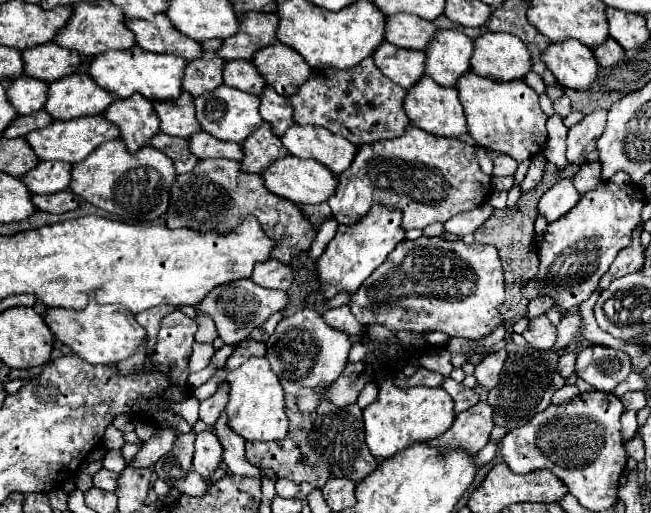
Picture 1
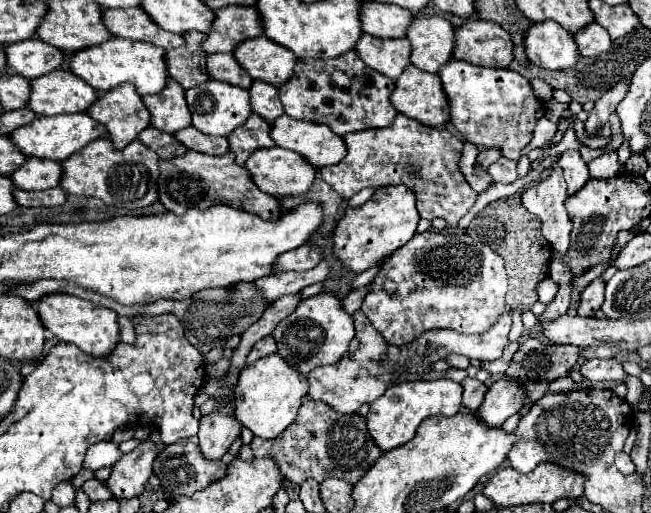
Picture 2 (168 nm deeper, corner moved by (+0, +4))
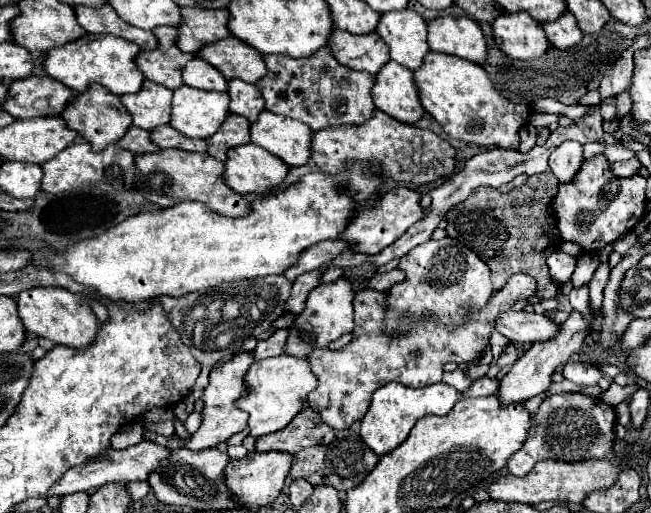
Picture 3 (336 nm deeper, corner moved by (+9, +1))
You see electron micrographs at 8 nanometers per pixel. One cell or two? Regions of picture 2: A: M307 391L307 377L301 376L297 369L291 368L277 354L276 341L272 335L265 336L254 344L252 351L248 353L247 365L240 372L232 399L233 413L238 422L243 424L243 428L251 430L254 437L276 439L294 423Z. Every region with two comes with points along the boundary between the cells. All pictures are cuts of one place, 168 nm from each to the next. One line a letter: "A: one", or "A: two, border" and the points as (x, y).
A: two, border (276, 353), (263, 355), (255, 361), (247, 363)

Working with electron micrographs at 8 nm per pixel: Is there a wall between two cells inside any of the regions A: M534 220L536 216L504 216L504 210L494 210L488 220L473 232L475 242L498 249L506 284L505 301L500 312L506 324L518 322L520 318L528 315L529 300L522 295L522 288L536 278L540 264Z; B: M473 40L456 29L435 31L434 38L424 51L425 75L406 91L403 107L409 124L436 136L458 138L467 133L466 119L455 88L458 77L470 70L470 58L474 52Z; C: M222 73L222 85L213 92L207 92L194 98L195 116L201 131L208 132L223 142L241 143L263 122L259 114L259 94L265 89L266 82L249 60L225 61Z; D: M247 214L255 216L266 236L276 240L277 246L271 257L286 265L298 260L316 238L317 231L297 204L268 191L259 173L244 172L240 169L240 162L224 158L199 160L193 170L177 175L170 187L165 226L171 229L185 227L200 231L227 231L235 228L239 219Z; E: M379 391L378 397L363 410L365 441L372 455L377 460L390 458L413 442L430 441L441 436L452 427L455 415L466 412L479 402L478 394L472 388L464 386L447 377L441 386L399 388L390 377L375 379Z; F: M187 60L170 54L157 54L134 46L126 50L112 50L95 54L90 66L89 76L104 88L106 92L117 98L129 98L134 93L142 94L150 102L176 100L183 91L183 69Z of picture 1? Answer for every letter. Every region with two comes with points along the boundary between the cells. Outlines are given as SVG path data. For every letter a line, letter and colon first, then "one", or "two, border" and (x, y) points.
A: one
B: two, border (425, 75), (441, 85), (454, 86)
C: two, border (223, 83), (241, 89), (258, 95)
D: one
E: two, border (441, 385), (453, 400), (455, 414)
F: one

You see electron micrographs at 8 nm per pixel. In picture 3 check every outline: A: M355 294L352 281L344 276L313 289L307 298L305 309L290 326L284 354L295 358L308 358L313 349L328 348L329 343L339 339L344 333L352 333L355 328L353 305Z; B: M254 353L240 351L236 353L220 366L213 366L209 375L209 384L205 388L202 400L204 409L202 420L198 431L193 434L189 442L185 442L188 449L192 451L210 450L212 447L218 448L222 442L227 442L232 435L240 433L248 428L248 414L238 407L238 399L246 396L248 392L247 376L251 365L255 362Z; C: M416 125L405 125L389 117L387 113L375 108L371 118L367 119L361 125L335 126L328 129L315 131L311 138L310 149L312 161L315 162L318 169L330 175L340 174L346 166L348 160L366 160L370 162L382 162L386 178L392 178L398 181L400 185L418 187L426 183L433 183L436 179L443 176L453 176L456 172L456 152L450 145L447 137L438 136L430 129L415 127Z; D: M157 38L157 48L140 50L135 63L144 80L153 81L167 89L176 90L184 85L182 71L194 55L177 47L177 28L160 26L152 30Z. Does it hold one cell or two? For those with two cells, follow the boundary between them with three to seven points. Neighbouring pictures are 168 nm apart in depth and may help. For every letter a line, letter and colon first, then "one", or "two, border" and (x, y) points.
A: one
B: one
C: one
D: one

